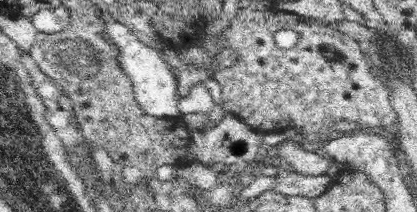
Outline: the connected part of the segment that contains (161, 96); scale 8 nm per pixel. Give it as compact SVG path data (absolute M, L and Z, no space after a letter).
M121 22L105 23L104 31L118 48L120 69L132 81L132 91L134 91L136 102L142 107L142 111L148 116L160 118L180 116L177 94L179 81L172 72L172 65L162 59L160 51L142 42Z

